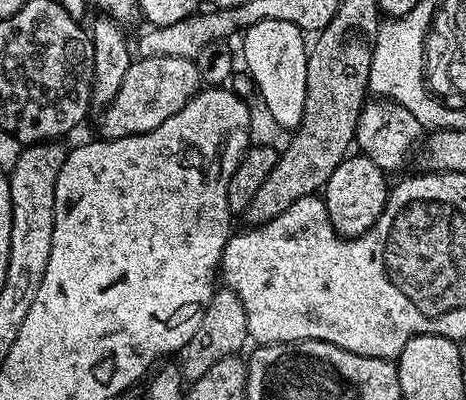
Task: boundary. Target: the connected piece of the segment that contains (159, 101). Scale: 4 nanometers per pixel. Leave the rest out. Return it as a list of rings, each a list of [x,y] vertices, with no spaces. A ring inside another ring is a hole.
[[[152,56],[131,61],[128,72],[124,72],[124,80],[120,83],[116,98],[101,111],[101,137],[113,140],[152,132],[152,128],[160,128],[168,116],[176,116],[176,112],[180,112],[180,108],[184,108],[184,104],[188,104],[188,100],[199,89],[198,63],[193,58]]]

